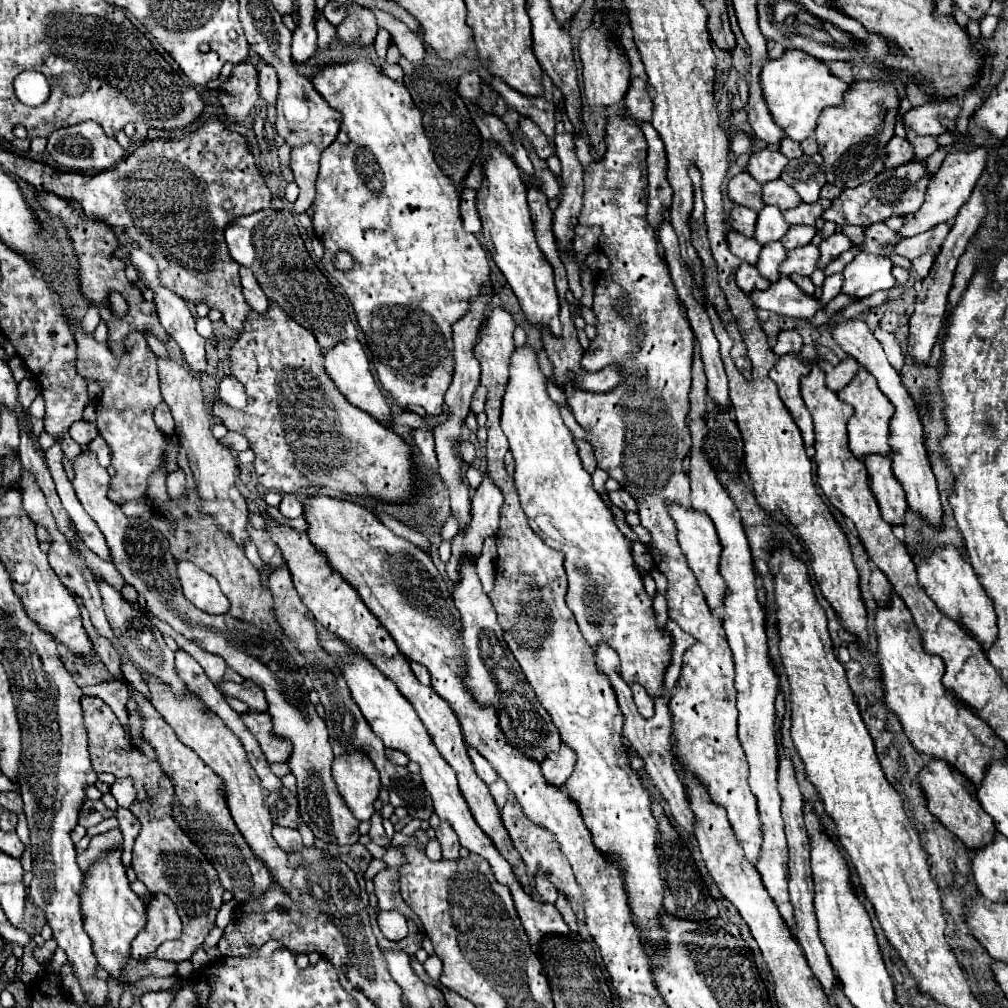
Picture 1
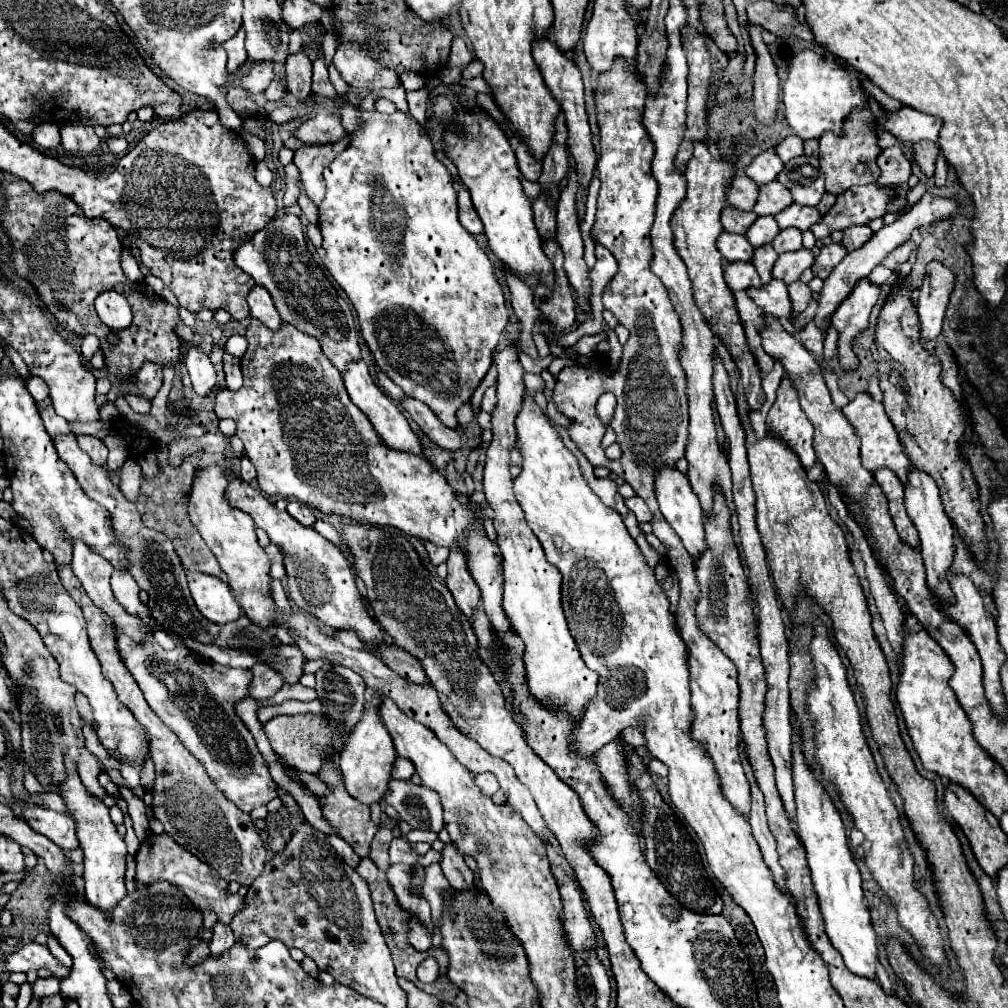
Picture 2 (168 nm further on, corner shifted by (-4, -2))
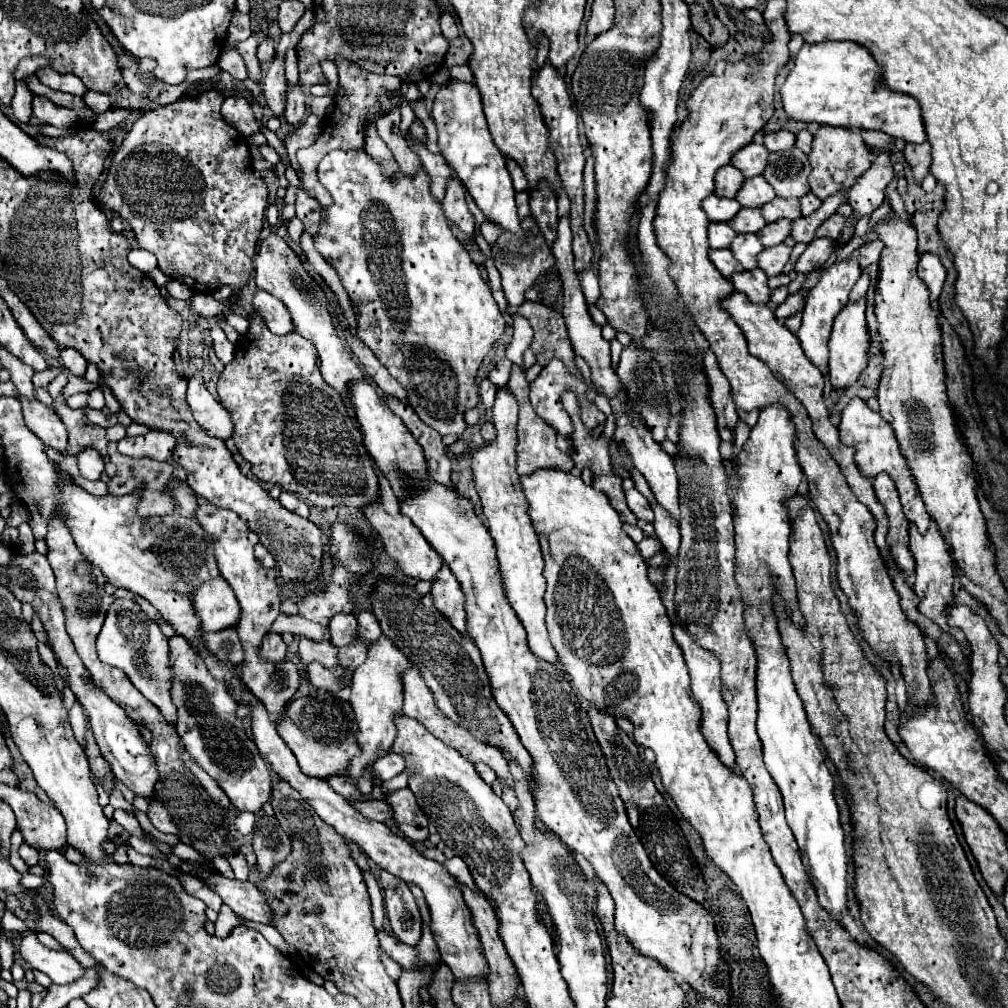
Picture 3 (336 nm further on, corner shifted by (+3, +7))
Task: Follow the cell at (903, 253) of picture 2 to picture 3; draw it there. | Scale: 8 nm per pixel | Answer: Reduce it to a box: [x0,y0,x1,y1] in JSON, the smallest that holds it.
[857,239,883,269]

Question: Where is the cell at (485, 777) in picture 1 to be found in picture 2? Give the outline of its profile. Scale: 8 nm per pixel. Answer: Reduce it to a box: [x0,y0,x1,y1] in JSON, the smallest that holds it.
[476,772,498,796]

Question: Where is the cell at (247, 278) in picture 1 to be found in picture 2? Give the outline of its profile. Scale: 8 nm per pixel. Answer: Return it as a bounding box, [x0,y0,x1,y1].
[248,284,282,330]

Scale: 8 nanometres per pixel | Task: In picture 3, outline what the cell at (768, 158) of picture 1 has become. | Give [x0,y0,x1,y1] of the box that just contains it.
[731,143,769,177]

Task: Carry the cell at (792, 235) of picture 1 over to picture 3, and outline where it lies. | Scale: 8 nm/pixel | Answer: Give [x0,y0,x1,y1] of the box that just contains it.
[757,219,791,247]

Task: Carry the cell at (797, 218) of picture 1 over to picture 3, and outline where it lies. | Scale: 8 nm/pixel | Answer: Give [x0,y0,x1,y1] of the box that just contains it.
[761,197,801,223]

